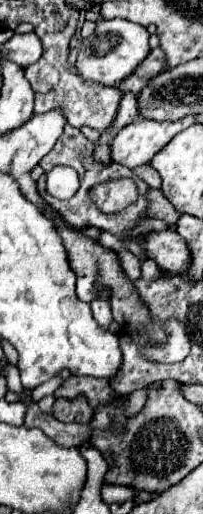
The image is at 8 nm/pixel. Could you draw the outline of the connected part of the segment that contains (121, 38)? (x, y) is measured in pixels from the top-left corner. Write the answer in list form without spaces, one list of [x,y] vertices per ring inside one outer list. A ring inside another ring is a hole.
[[[121,18],[101,20],[97,22],[95,34],[81,42],[81,50],[75,66],[83,78],[95,80],[105,86],[115,86],[125,76],[129,76],[143,62],[147,54],[149,54],[149,32],[145,26]]]

